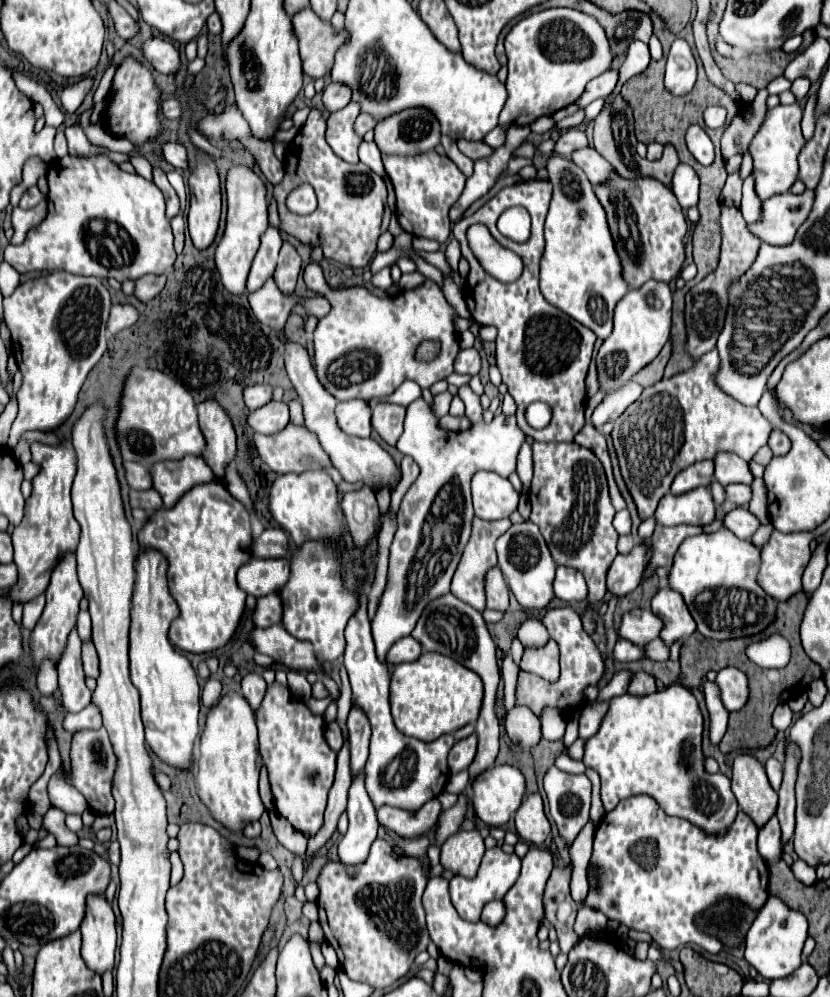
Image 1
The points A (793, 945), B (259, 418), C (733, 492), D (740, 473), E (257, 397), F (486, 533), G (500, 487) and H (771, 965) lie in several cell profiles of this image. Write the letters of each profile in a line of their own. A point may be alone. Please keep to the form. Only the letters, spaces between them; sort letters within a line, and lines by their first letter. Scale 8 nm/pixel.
A H
B
C
D
E
F
G

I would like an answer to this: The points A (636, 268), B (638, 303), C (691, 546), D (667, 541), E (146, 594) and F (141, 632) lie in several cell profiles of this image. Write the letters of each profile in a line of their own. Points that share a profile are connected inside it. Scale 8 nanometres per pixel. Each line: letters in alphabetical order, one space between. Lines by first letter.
A
B
C
D
E F

